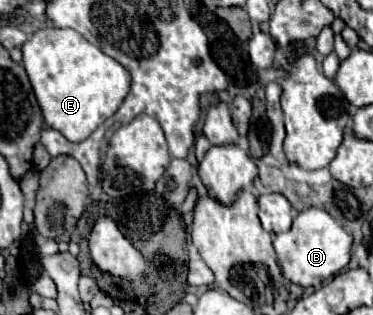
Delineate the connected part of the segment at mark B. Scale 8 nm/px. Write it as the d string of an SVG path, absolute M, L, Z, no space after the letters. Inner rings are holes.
M307 208L299 212L299 216L293 220L291 230L285 234L277 234L273 240L275 252L281 260L283 276L303 288L319 288L323 280L341 272L349 264L351 244L351 234L347 234L325 210L319 208Z

